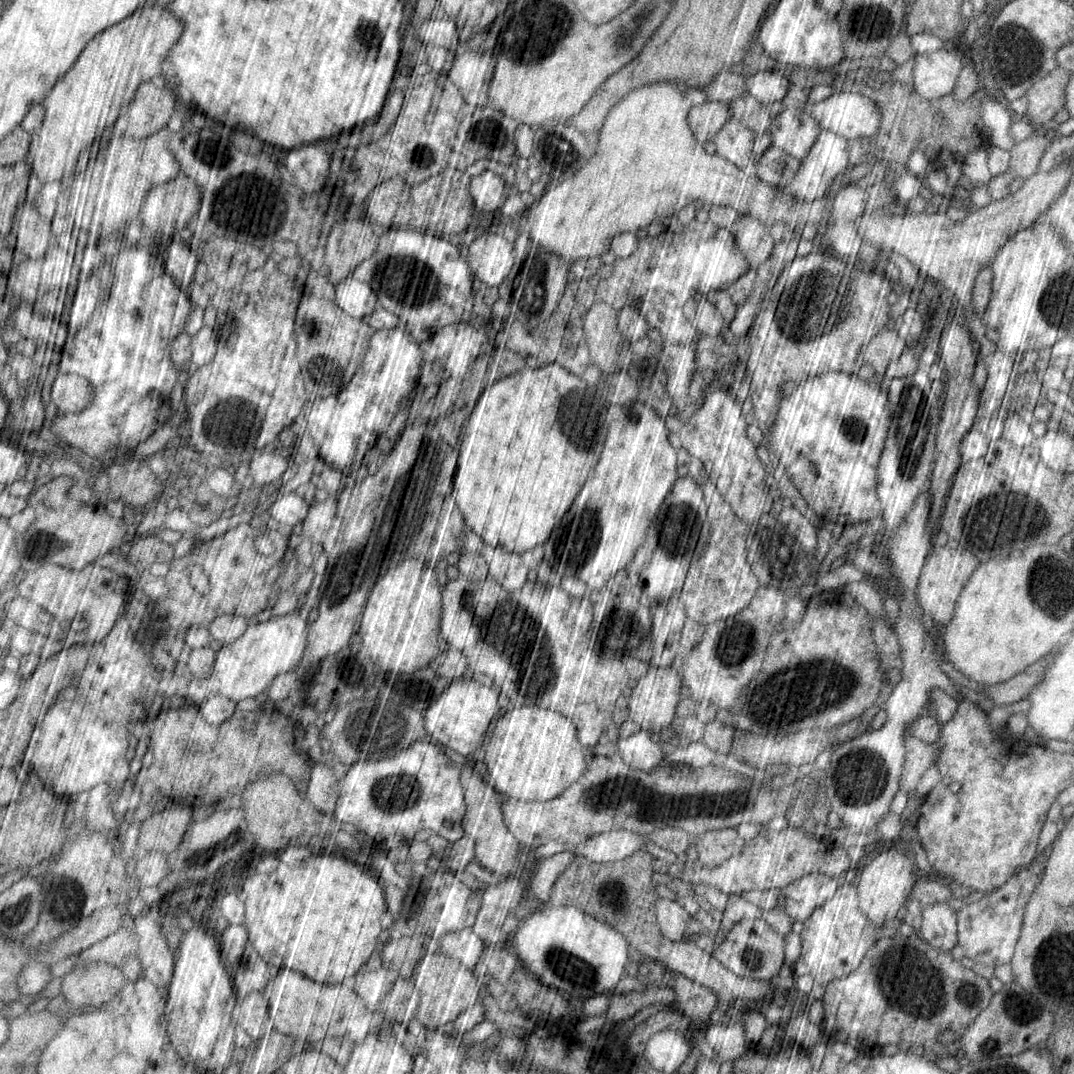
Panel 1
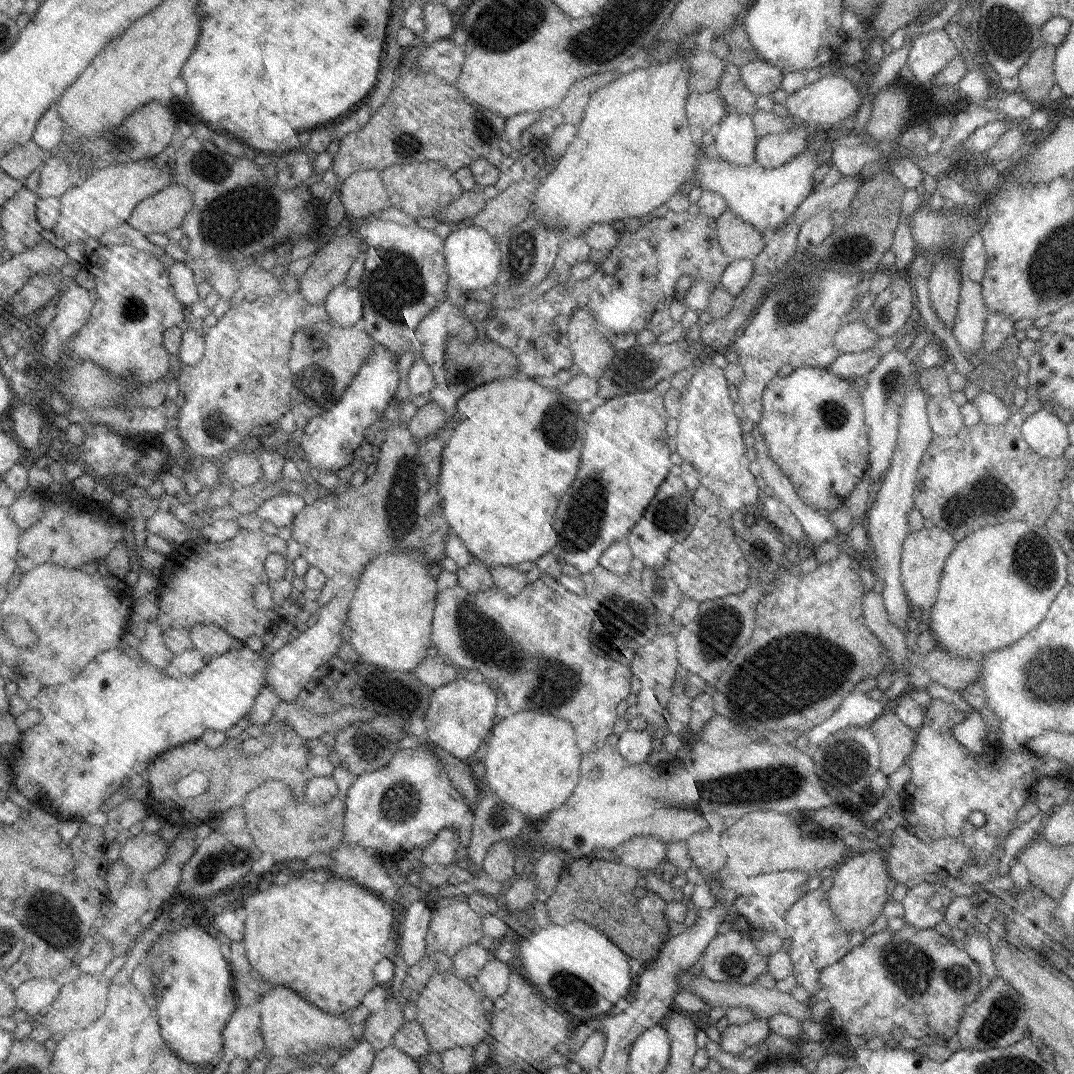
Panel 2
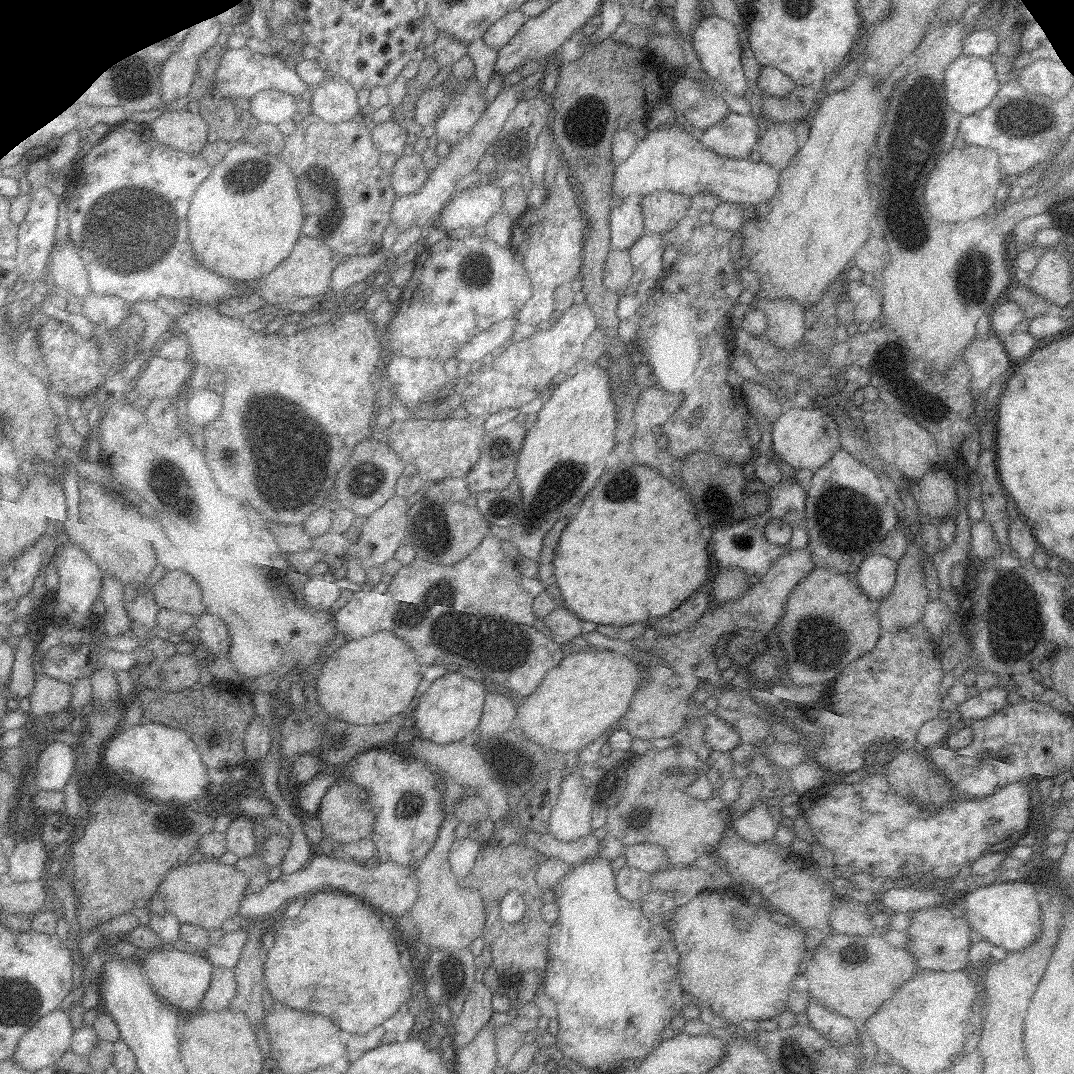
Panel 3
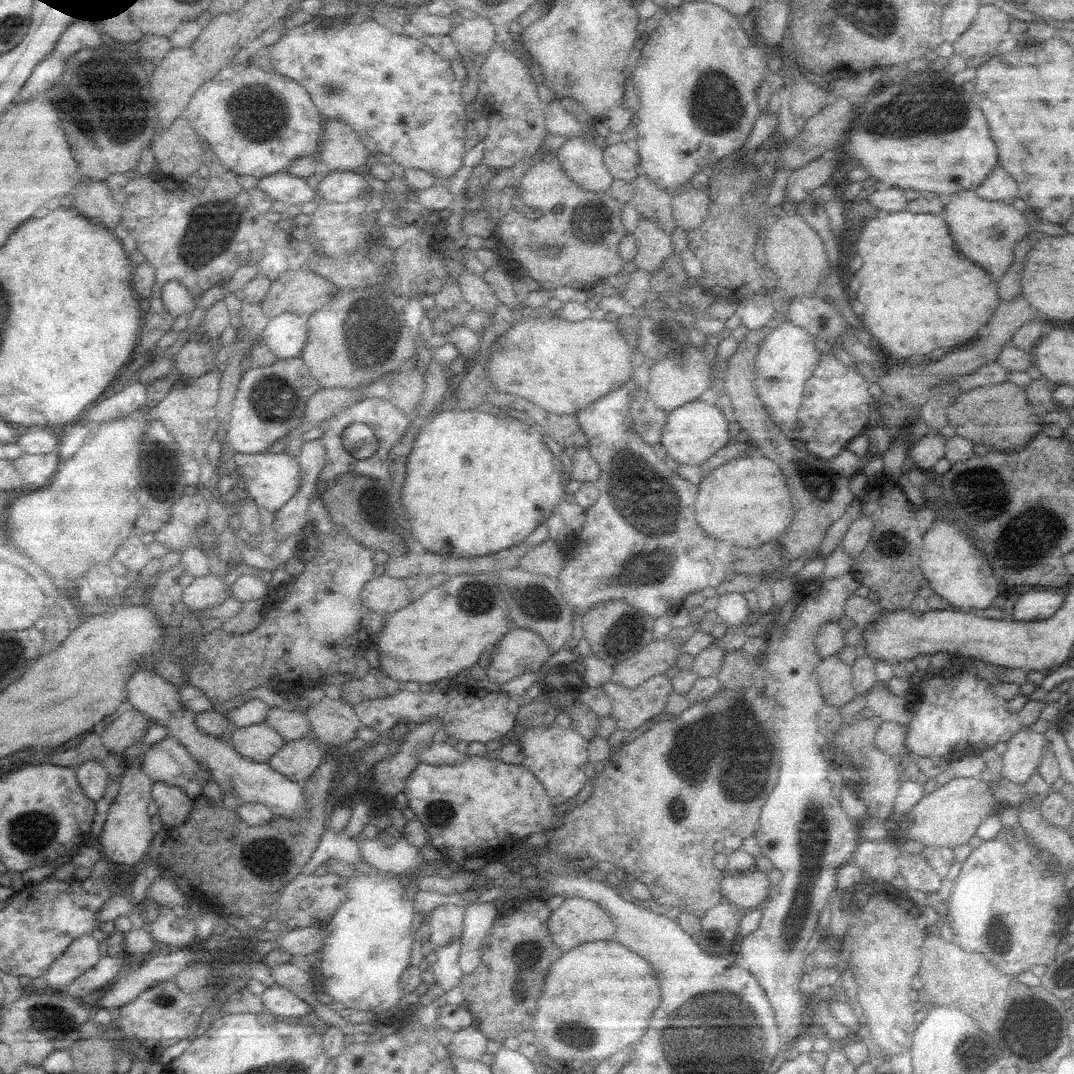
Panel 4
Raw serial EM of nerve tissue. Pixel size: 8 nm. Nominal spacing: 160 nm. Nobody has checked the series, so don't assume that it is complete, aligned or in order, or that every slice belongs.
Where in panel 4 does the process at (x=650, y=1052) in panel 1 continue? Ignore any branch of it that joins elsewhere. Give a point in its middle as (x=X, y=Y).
(x=1036, y=604)

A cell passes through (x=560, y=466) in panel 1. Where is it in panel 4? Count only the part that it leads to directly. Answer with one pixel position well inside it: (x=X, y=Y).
(x=476, y=483)

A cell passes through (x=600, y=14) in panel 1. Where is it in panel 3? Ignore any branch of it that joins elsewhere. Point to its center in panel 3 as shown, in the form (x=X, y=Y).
(x=962, y=186)

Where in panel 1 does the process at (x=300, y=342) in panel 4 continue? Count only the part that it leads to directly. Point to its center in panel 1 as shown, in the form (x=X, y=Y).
(x=355, y=298)

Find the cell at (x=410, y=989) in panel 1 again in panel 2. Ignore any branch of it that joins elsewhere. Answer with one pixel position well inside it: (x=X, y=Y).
(x=410, y=1037)

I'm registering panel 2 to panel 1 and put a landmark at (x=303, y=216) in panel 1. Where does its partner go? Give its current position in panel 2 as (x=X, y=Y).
(x=302, y=219)

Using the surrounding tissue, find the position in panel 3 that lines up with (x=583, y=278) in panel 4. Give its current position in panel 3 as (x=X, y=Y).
(x=622, y=775)

